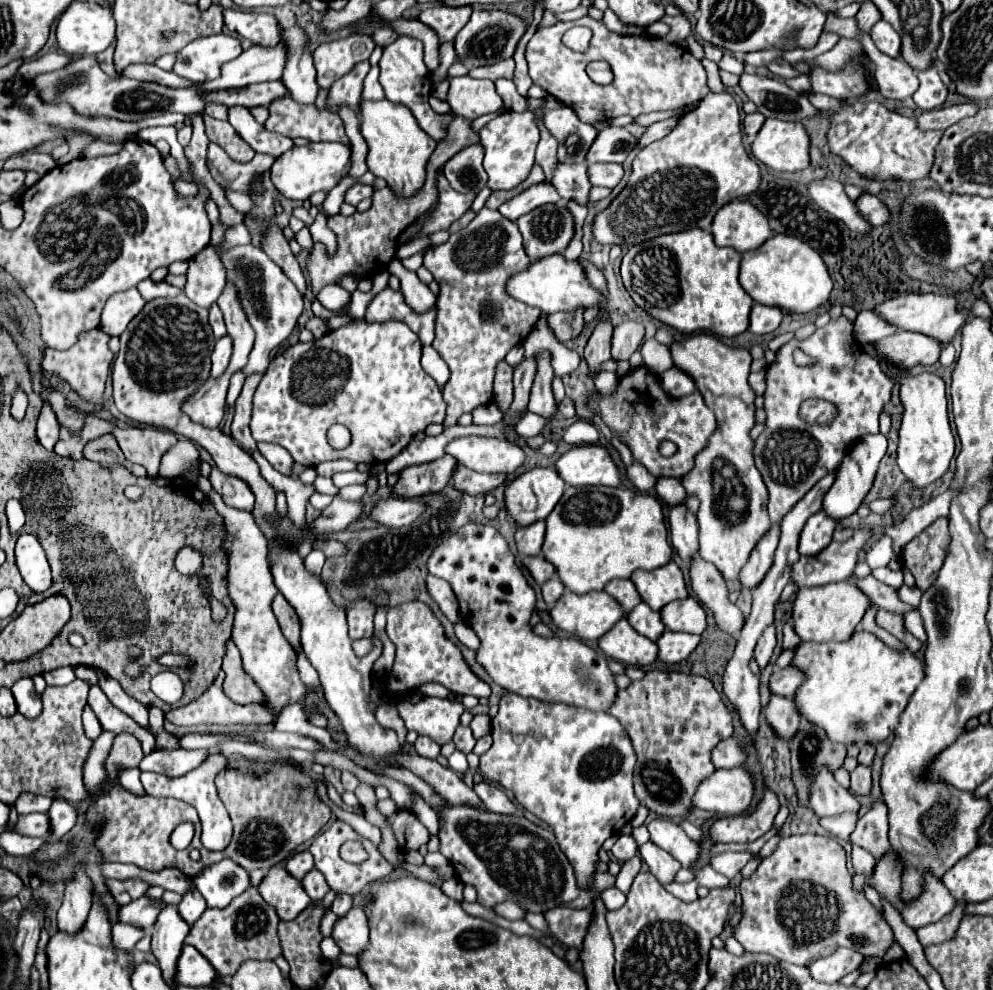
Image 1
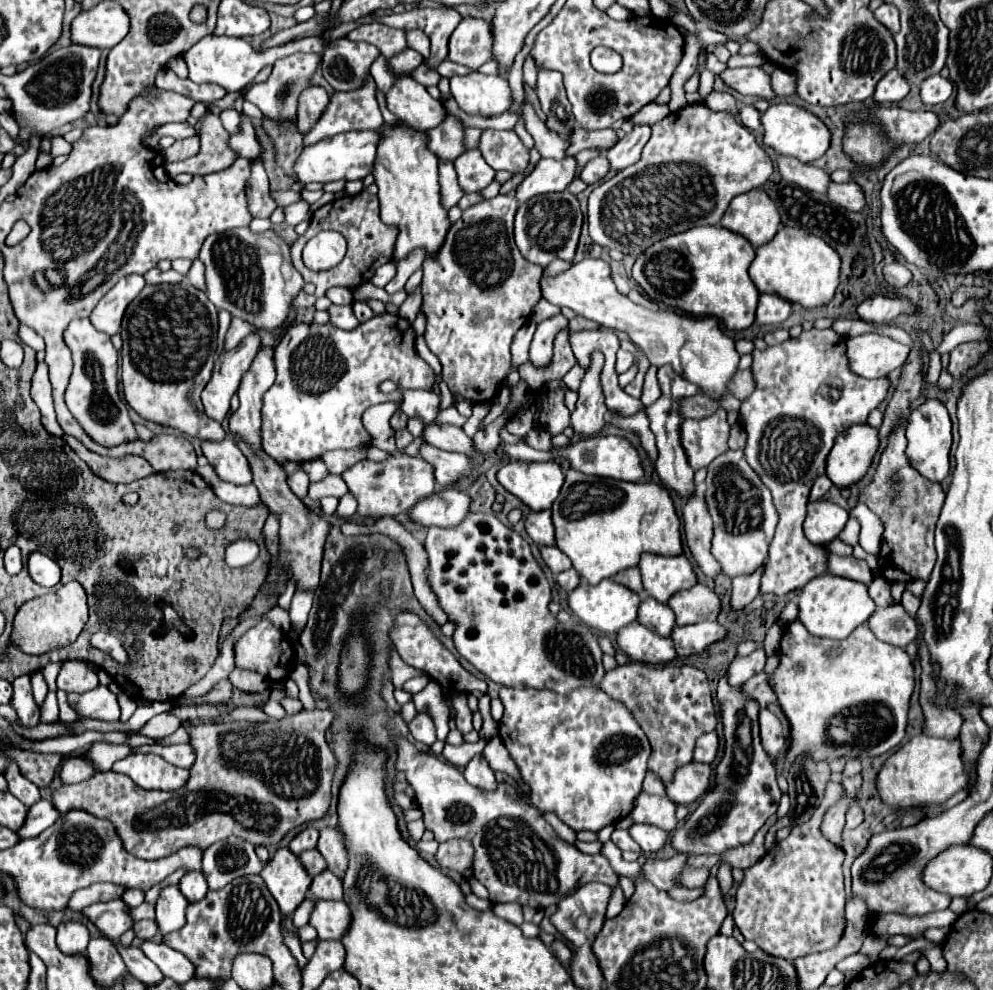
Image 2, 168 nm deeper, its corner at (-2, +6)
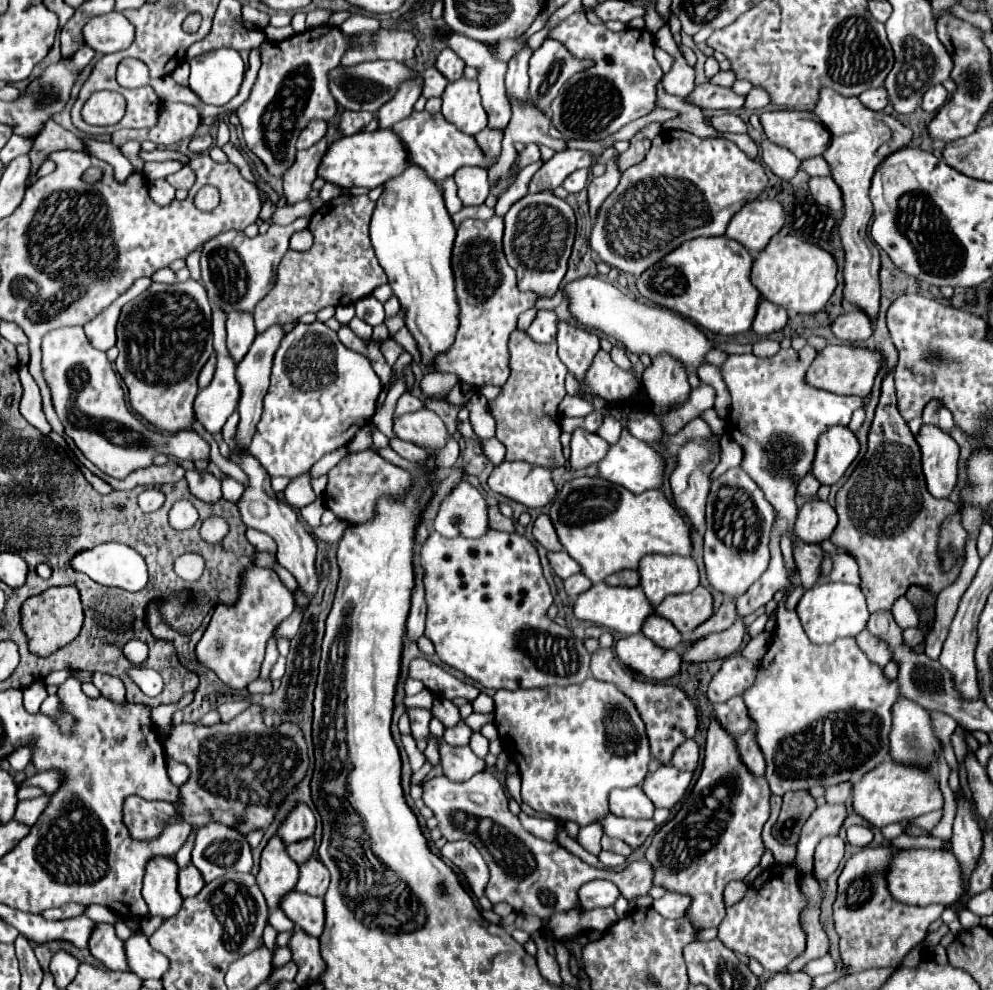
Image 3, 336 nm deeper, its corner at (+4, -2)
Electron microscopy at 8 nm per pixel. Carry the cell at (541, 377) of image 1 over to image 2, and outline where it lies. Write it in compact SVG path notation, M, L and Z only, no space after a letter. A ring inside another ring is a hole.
M563 314L553 316L549 320L543 320L537 330L535 336L531 340L531 348L529 348L529 360L533 366L547 366L547 362L551 362L551 350L553 350L553 340L555 334L567 326L567 318Z

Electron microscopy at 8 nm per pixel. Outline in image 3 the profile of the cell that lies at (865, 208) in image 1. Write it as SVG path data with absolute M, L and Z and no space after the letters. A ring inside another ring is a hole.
M819 176L809 178L809 192L811 192L811 196L813 196L819 204L823 204L823 206L827 206L827 208L831 208L831 210L843 210L841 190L839 190L839 186L833 182L831 176L827 176L827 178L819 178Z

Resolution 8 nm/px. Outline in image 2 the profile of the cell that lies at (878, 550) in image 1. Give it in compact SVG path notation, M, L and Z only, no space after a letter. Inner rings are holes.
M927 398L921 406L917 406L907 418L907 458L931 482L941 483L949 474L949 450L953 444L951 438L951 418L945 404L937 398Z

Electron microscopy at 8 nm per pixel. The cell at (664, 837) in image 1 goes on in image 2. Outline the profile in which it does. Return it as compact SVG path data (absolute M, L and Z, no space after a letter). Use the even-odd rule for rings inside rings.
M641 792L635 798L635 808L631 810L629 818L633 818L639 824L653 824L661 830L673 832L677 828L675 808L677 806L667 796L649 796Z

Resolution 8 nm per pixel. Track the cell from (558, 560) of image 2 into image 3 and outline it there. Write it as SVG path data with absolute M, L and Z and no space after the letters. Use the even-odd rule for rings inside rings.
M561 550L561 552L549 552L549 564L555 570L555 574L559 578L563 578L563 580L569 578L569 576L573 576L573 574L577 574L577 572L581 572L581 566L565 550Z

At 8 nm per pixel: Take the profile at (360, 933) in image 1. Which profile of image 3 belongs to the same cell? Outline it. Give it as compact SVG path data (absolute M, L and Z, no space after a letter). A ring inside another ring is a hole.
M291 890L281 898L279 908L285 912L289 920L301 926L311 936L321 936L325 924L325 904L323 898L313 898L309 894L301 894L299 890Z

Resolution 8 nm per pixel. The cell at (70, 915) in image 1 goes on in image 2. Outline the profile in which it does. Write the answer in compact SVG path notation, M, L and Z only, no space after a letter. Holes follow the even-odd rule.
M61 922L57 926L57 946L65 954L83 954L89 944L89 930L81 922Z

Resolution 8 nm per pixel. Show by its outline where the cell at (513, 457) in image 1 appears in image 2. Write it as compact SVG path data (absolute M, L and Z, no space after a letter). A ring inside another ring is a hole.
M431 422L423 430L423 438L427 440L427 444L433 444L433 446L437 446L441 450L461 452L461 454L467 454L467 456L475 454L473 440L463 432L463 428L457 428L457 426Z

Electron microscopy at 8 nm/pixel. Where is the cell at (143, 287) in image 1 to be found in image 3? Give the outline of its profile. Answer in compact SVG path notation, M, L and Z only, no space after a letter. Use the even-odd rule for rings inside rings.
M161 268L151 278L153 278L153 282L165 282L165 284L177 282L177 276L175 276L175 272L171 268Z

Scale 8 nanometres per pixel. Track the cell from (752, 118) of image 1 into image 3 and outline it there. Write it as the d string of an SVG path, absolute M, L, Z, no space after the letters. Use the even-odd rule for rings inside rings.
M735 114L713 116L713 118L711 118L711 126L713 126L717 132L733 132L733 134L743 134L743 132L747 132L745 122L743 122L739 116L735 116Z

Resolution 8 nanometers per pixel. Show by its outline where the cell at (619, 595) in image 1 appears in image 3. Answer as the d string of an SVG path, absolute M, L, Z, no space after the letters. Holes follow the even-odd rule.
M621 570L617 574L611 574L605 582L609 586L637 586L639 584L639 572L637 570Z

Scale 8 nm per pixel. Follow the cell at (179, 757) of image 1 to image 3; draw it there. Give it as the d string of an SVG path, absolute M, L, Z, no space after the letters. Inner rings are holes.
M47 770L31 776L31 778L27 778L27 780L23 780L21 784L17 784L17 788L25 788L25 786L38 786L46 793L53 793L61 786L61 782L59 782L59 772Z

